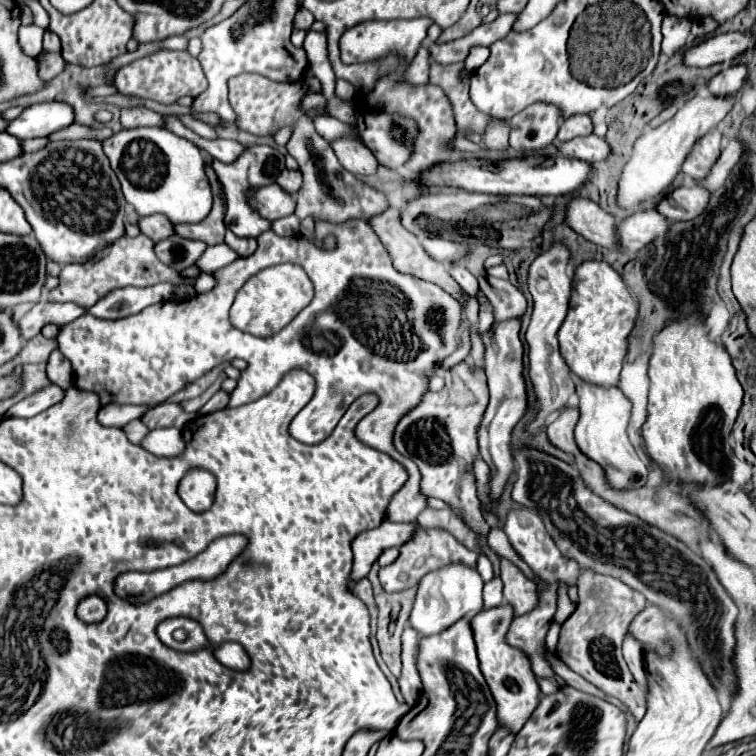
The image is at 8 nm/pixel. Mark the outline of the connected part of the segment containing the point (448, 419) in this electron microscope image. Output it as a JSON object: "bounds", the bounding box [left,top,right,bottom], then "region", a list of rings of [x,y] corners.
{"bounds":[394,362,500,576],"region":[[[460,362],[446,372],[446,386],[440,392],[426,392],[418,406],[414,406],[396,426],[394,446],[400,454],[410,458],[422,474],[420,490],[424,496],[434,496],[444,500],[462,522],[476,534],[476,542],[486,558],[490,558],[494,576],[500,575],[500,558],[490,550],[486,536],[490,526],[482,516],[482,504],[476,496],[472,464],[478,456],[478,426],[488,404],[486,376],[470,362]]]}

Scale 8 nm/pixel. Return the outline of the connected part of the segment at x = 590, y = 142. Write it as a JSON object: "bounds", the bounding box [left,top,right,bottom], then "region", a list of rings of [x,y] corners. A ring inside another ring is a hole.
{"bounds":[558,134,610,162],"region":[[[594,134],[590,136],[582,136],[582,138],[574,138],[568,142],[560,142],[558,150],[570,158],[576,160],[584,160],[584,162],[596,162],[596,160],[604,160],[610,154],[610,146],[604,138],[598,138]]]}

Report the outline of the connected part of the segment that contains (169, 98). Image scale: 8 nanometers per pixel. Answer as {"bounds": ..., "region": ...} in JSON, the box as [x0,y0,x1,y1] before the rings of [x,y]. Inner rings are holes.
{"bounds":[114,48,208,105],"region":[[[162,48],[158,52],[152,52],[140,60],[134,60],[134,62],[122,66],[116,72],[114,86],[124,96],[150,98],[150,100],[156,100],[160,104],[171,105],[176,103],[179,98],[189,95],[189,92],[191,92],[192,97],[198,96],[206,90],[208,82],[204,78],[204,72],[202,72],[198,58],[190,56],[188,52]]]}

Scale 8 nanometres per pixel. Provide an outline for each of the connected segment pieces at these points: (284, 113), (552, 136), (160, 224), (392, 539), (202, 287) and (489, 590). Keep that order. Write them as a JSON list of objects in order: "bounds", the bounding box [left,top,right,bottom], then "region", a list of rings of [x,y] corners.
[{"bounds":[230,74,390,224],"region":[[[240,74],[236,78],[230,78],[230,106],[236,110],[236,128],[250,132],[254,136],[272,136],[284,126],[292,128],[292,136],[288,140],[288,154],[298,162],[304,184],[294,194],[296,198],[296,216],[300,220],[312,216],[314,222],[332,222],[332,224],[344,224],[352,218],[374,218],[382,214],[390,204],[384,196],[384,192],[372,188],[364,180],[356,178],[348,170],[344,170],[330,146],[328,140],[324,140],[312,126],[312,120],[306,116],[306,112],[300,108],[300,100],[306,92],[302,82],[274,82],[270,78],[264,78],[260,74]]]},{"bounds":[508,102,560,152],"region":[[[534,102],[508,120],[510,146],[518,152],[540,150],[556,140],[560,128],[560,108],[546,102]]]},{"bounds":[138,214,172,242],"region":[[[152,214],[152,216],[140,218],[138,228],[142,234],[146,234],[154,242],[172,236],[172,222],[168,218],[164,218],[162,214]]]},{"bounds":[350,520,416,586],"region":[[[384,520],[378,528],[372,528],[368,532],[358,534],[352,542],[354,566],[350,572],[350,586],[360,582],[362,578],[366,578],[366,574],[370,572],[372,564],[378,560],[382,550],[392,548],[392,546],[400,548],[402,544],[406,544],[412,538],[414,532],[416,532],[414,522],[396,524],[396,522]]]},{"bounds":[194,274,216,292],"region":[[[200,274],[198,280],[194,282],[194,290],[196,292],[208,292],[214,286],[216,286],[216,280],[214,280],[214,276],[208,276],[208,274]]]},{"bounds":[484,578,504,608],"region":[[[494,578],[492,582],[484,584],[484,608],[494,608],[504,604],[504,596],[502,596],[502,580]]]}]

